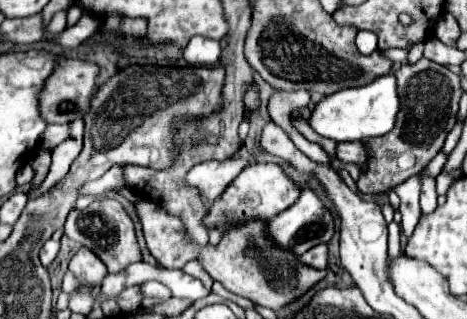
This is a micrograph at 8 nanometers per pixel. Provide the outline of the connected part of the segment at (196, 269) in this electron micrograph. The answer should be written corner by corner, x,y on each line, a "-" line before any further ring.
189,260
181,270
183,270
185,274
191,274
191,276
199,278
199,280
203,282
203,286
205,286
205,288
211,288
213,278
203,270
203,266
201,266
201,262
199,262
199,260

